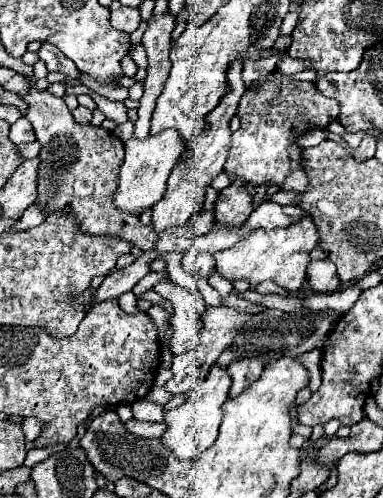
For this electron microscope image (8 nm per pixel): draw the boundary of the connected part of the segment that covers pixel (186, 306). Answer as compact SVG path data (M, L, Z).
M169 278L161 280L153 288L159 296L167 298L173 306L173 338L171 352L181 354L191 348L191 344L201 334L201 312L205 312L205 302L199 292L183 288Z

